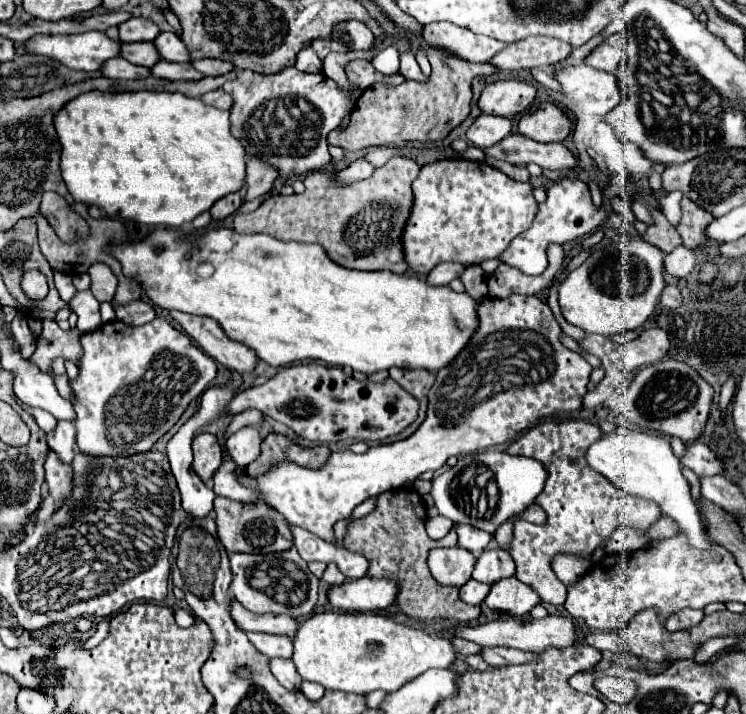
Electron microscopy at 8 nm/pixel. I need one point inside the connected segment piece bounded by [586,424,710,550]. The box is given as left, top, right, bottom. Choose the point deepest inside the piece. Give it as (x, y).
(643, 464)

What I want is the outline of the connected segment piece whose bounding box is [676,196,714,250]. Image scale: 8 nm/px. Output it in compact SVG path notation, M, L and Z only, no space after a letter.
M682 198L680 202L682 208L682 222L676 228L684 240L686 248L698 248L704 246L708 242L706 238L706 226L714 220L714 216L710 212L706 212L704 208L700 208L698 204L694 204L690 198Z

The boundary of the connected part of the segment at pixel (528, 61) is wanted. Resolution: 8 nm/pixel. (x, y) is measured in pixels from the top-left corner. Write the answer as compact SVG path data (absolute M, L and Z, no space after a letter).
M528 36L524 40L508 44L494 58L490 58L490 64L500 70L522 70L522 68L534 68L534 66L548 68L552 64L566 60L570 52L572 52L572 46L558 38Z

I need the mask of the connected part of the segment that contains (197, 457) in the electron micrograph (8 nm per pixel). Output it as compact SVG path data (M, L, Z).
M198 434L192 444L194 450L194 470L202 478L202 482L208 482L218 466L222 464L222 450L214 434Z

